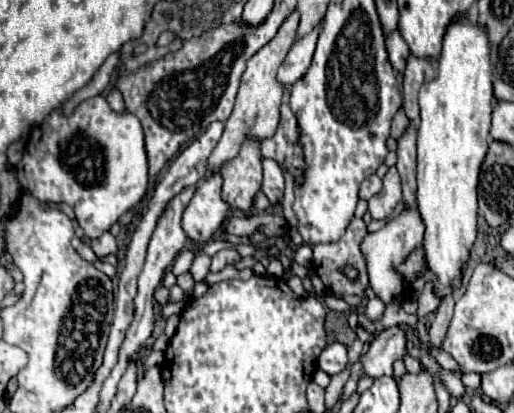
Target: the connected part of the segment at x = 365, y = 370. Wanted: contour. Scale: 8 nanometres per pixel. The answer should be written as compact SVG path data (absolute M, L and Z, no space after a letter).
M399 327L385 329L371 341L369 351L361 357L361 373L371 379L393 375L393 361L403 359L403 355L407 355L405 333Z

